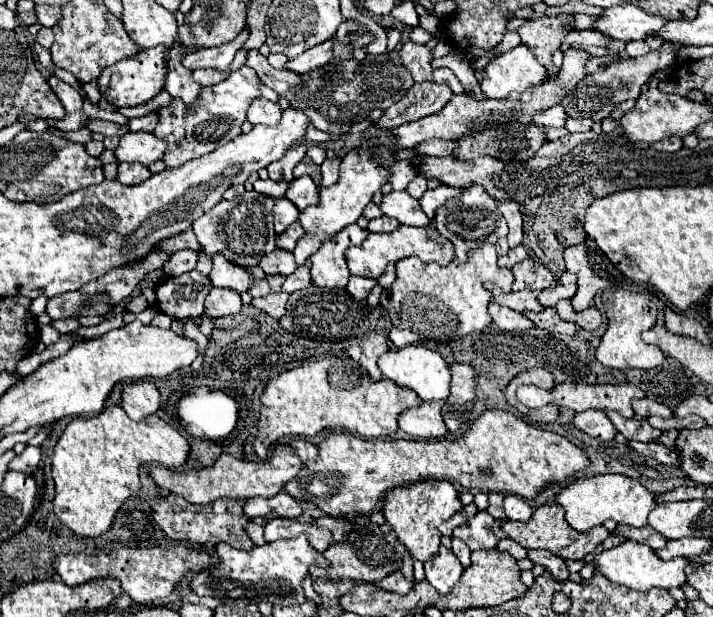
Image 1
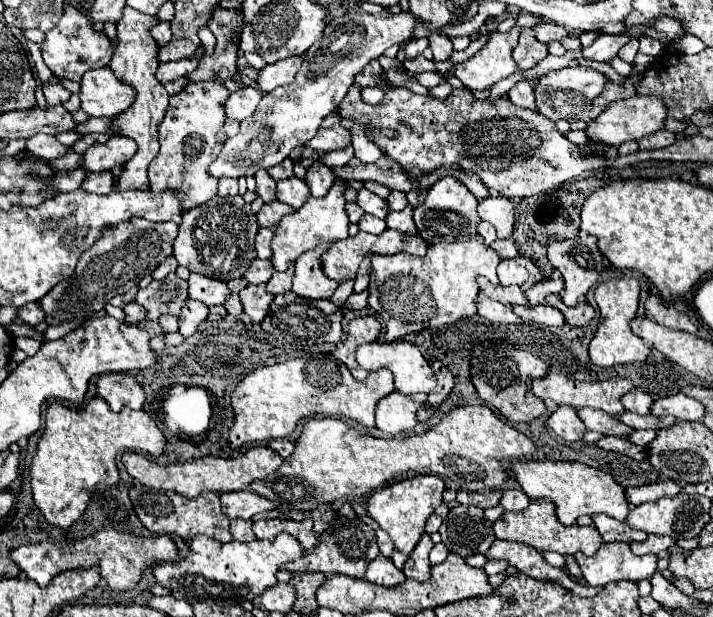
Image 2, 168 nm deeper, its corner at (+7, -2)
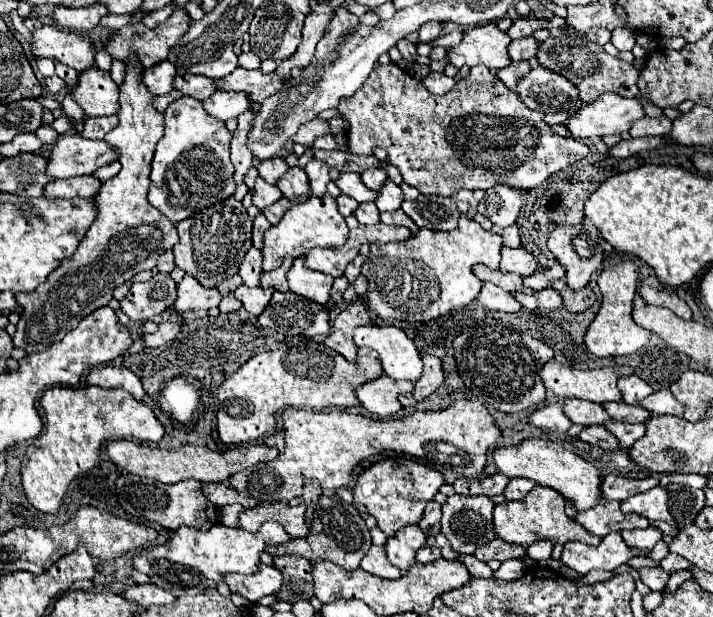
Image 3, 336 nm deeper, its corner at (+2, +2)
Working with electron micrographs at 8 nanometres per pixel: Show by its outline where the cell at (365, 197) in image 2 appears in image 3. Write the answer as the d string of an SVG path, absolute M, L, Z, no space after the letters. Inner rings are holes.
M341 174L341 178L335 182L339 186L339 190L351 198L355 198L357 202L375 202L377 198L377 190L371 190L369 186L363 184L361 176L359 174Z

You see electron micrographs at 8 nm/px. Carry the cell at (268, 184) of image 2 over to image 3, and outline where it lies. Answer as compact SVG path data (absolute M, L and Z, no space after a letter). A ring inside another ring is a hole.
M257 178L257 182L255 182L255 194L253 194L253 204L259 206L259 210L263 210L265 206L277 202L281 196L283 194L281 194L281 190L275 184L269 184L263 178Z

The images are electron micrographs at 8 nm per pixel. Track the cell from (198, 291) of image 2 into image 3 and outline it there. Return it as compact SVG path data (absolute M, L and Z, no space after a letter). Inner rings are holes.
M187 274L177 288L177 302L173 304L173 308L177 312L209 310L219 306L219 302L221 302L221 292L217 288L205 288L193 276Z

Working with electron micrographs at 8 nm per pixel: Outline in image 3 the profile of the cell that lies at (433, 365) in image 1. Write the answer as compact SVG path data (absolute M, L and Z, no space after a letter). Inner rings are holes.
M359 326L355 330L357 348L373 348L383 364L385 376L417 382L423 376L423 360L413 340L395 326Z

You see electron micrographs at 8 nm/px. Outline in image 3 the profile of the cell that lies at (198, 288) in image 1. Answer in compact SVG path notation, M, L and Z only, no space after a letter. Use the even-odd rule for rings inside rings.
M155 274L149 282L135 282L121 300L121 310L137 322L147 322L173 306L177 298L177 282L169 274Z

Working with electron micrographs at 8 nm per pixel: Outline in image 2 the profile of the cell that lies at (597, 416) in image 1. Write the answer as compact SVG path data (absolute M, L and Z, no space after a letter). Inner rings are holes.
M558 406L558 410L552 412L550 418L546 420L546 426L556 436L560 436L562 440L568 440L568 442L580 440L584 436L584 432L586 432L586 426L578 418L576 410L568 408L568 406Z

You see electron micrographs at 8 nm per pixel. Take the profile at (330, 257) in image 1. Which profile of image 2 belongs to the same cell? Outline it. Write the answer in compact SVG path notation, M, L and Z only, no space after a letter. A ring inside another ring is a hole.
M316 246L316 250L310 250L302 254L294 262L294 278L292 278L292 292L310 298L310 300L320 300L320 298L330 298L334 290L338 288L338 282L330 280L324 276L322 266L320 266L320 256L324 248Z

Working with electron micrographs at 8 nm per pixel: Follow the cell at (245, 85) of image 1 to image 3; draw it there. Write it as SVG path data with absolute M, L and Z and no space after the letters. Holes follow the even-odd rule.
M183 96L169 104L165 110L165 136L159 140L153 156L149 202L177 224L197 210L229 198L235 192L229 158L231 136L225 122L203 108L203 100Z

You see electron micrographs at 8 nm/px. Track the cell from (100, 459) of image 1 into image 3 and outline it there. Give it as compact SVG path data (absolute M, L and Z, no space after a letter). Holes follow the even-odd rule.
M99 366L89 372L87 382L95 386L85 388L53 386L47 388L41 398L41 406L45 408L45 428L25 452L21 482L29 502L45 514L57 514L69 484L75 478L99 466L99 450L103 444L111 440L135 440L155 444L165 434L153 410L143 402L137 402L143 400L145 390L141 380L129 368Z

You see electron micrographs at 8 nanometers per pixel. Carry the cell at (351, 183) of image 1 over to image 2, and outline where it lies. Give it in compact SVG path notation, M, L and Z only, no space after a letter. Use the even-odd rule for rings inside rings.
M340 180L334 181L334 186L330 188L330 192L324 198L308 198L308 202L304 202L302 208L286 214L280 220L274 238L272 238L272 264L278 272L284 272L288 268L290 262L294 262L300 254L304 254L306 250L316 248L318 244L326 244L326 242L336 242L342 238L348 238L348 218L344 212L344 184ZM338 212L344 212L342 216Z

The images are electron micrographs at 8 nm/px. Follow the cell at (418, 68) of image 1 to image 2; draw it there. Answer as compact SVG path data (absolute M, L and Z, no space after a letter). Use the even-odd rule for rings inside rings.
M412 38L404 50L406 50L406 58L416 58L422 54L422 50L428 48L428 38Z

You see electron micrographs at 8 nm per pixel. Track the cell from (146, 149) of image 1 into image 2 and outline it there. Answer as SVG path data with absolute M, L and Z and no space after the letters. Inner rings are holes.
M110 136L106 144L94 144L82 154L80 168L86 172L104 172L122 166L136 154L136 142L126 136Z

